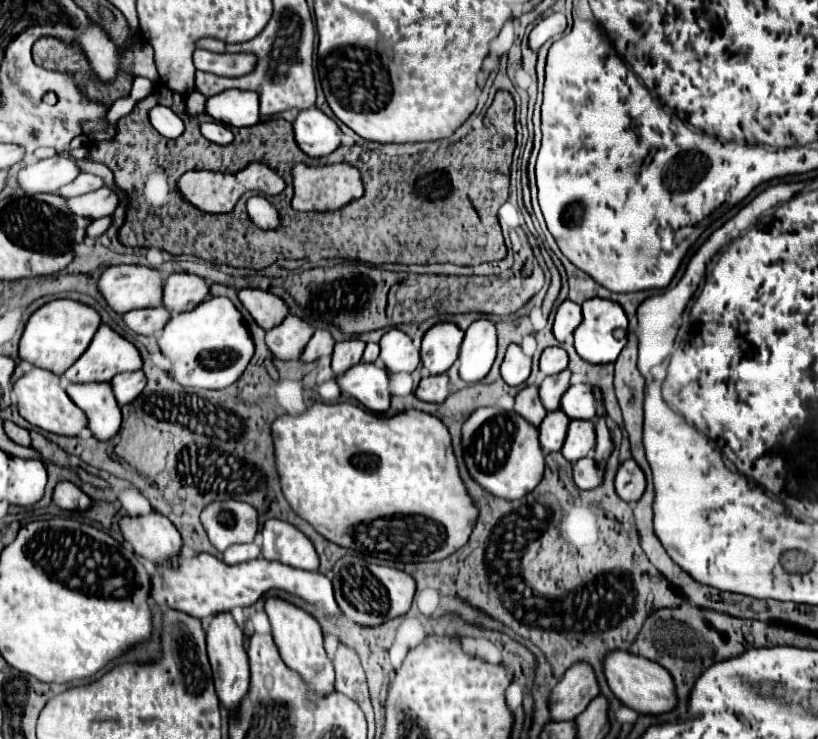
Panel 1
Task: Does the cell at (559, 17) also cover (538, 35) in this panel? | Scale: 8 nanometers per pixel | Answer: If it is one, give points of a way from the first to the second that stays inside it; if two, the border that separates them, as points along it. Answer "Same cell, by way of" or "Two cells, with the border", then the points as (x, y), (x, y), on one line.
Same cell, by way of (548, 28)

